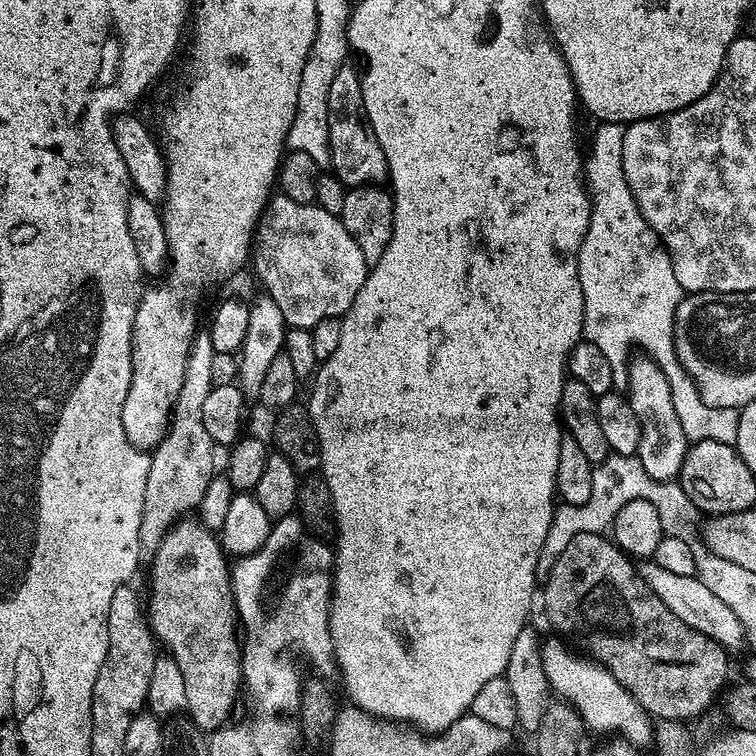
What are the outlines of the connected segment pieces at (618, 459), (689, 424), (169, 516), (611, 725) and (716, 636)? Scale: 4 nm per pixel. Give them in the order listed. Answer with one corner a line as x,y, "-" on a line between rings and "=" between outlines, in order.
611,453
607,458
593,467
592,487
586,502
578,505
559,503
551,518
550,530
547,532
546,542
539,552
536,575
539,579
547,579
554,562
566,550
570,539
580,533
603,533
613,525
614,518
622,506
636,499
648,500
655,504
660,502
660,496
670,496
670,481
656,480
646,472
642,462
635,456
=
605,124
595,125
596,133
592,136
592,149
587,150
582,160
582,179
591,201
589,226
584,235
584,241
578,254
578,278
582,282
582,302
584,303
583,339
590,341
602,354
606,354
606,362
610,362
613,385
620,386
628,378
628,361
630,359
630,344
638,344
647,355
659,364
670,382
673,392
674,410
678,420
682,422
689,441
713,440
723,444
735,445
738,434
737,409
714,409
706,406
699,397
696,384
684,373
684,367
676,357
676,347
672,330
674,314
682,299
682,290
678,286
678,278
674,278
674,266
664,246
660,235
646,222
644,215
638,210
638,202
634,202
634,194
626,182
626,174
622,170
622,138
625,125
=
200,330
192,341
192,349
186,362
186,374
182,378
182,390
172,407
172,419
168,422
168,434
151,453
150,474
146,474
146,498
142,502
141,553
156,554
161,551
164,537
176,523
199,509
206,494
206,486
212,481
216,468
217,445
213,444
206,425
202,422
202,402
214,386
212,367
218,354
210,342
207,331
=
545,639
540,646
549,689
553,693
561,692
564,695
561,697
576,709
577,714
584,719
585,726
593,733
614,730
616,732
613,733
619,734
633,746
646,743
652,734
650,717
616,681
614,674
610,674
595,660
577,654
563,639
552,639
556,640
=
653,560
643,561
637,567
637,572
647,586
650,587
650,590
665,603
666,608
673,611
691,629
706,634
711,640
723,645
726,650
734,652
734,649
740,646
743,647
745,639
740,620
730,607
711,593
696,576
673,574
670,570
658,566

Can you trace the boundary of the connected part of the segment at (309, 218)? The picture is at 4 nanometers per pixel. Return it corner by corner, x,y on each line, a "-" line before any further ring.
283,194
273,195
264,207
252,237
250,264
256,267
256,276
264,283
263,291
272,296
282,310
287,327
309,330
322,322
322,318
340,318
350,310
358,290
362,290
366,282
370,267
366,258
362,258
362,250
358,250
358,242
350,238
340,217
322,210
314,202
294,202
294,198
286,198

